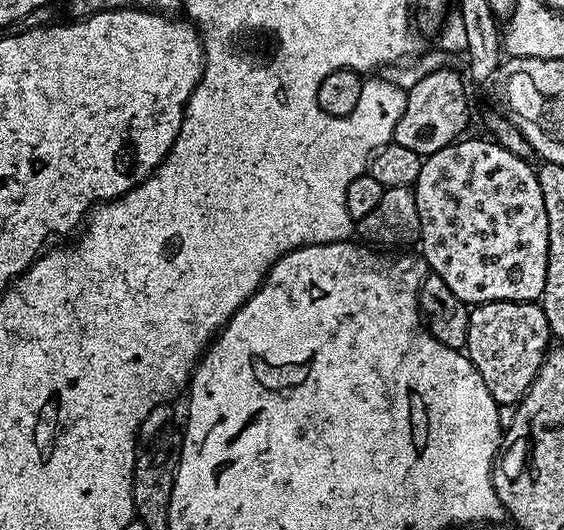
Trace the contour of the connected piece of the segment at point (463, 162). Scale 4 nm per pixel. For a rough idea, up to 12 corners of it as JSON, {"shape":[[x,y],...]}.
{"shape":[[491,138],[424,160],[419,251],[475,306],[539,301],[536,168]]}

